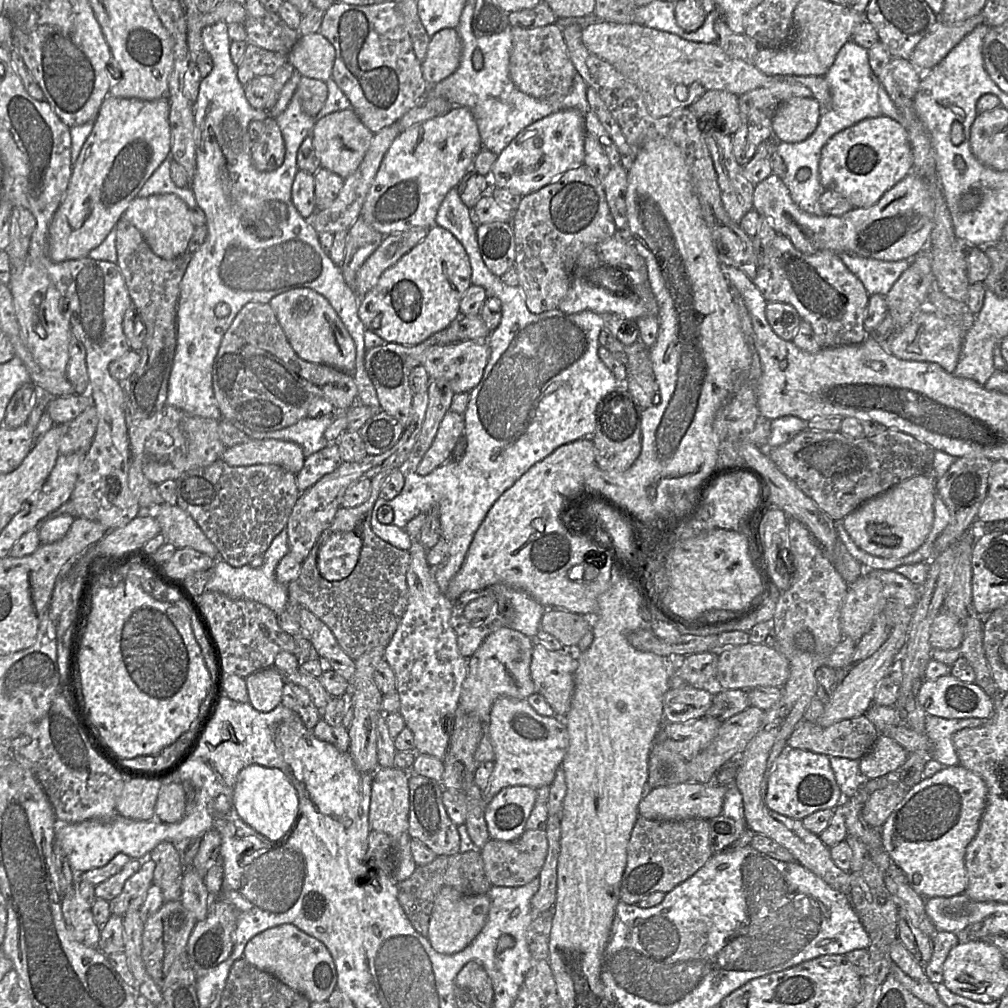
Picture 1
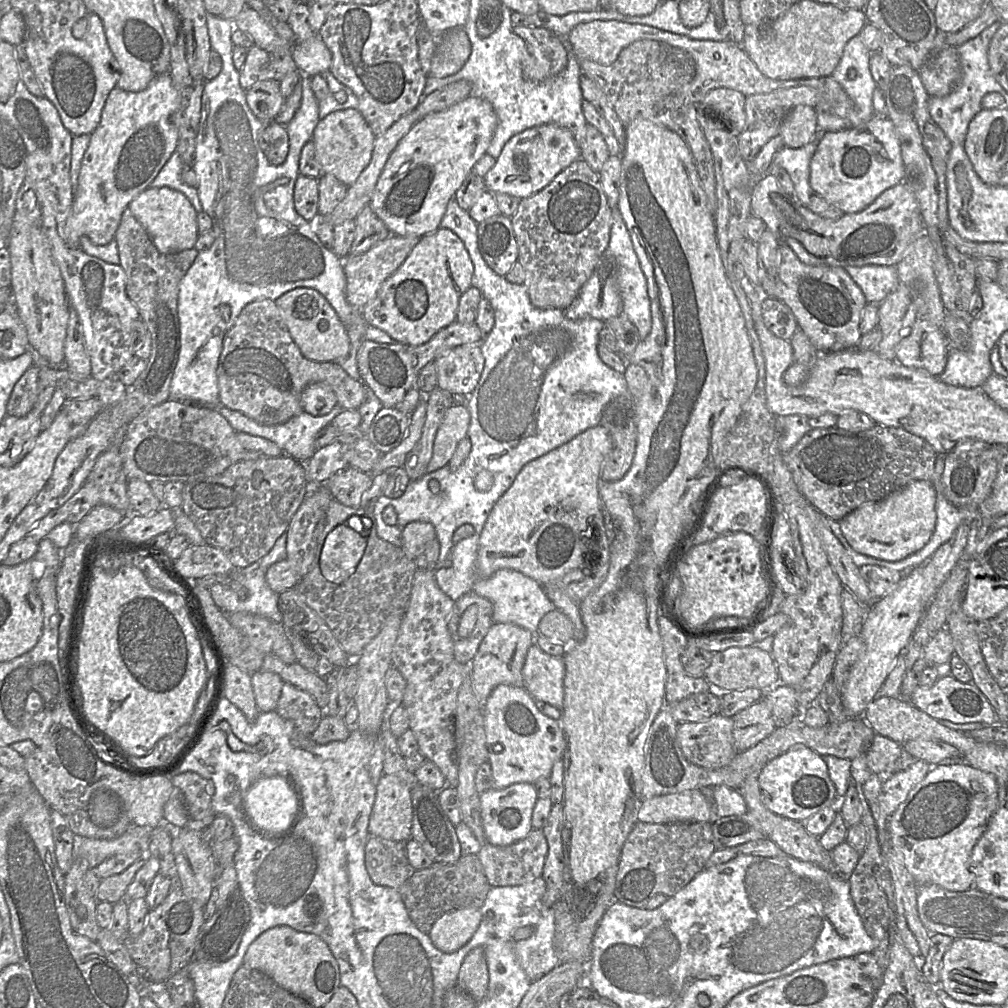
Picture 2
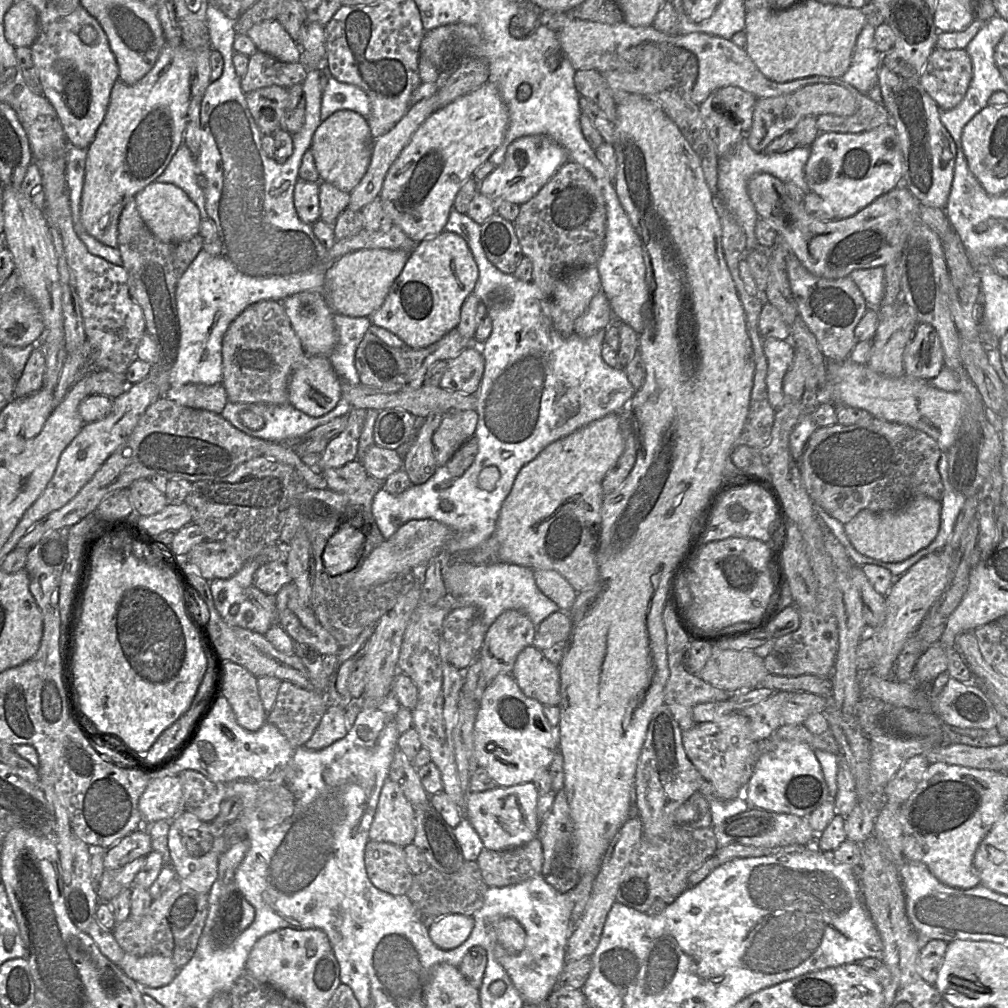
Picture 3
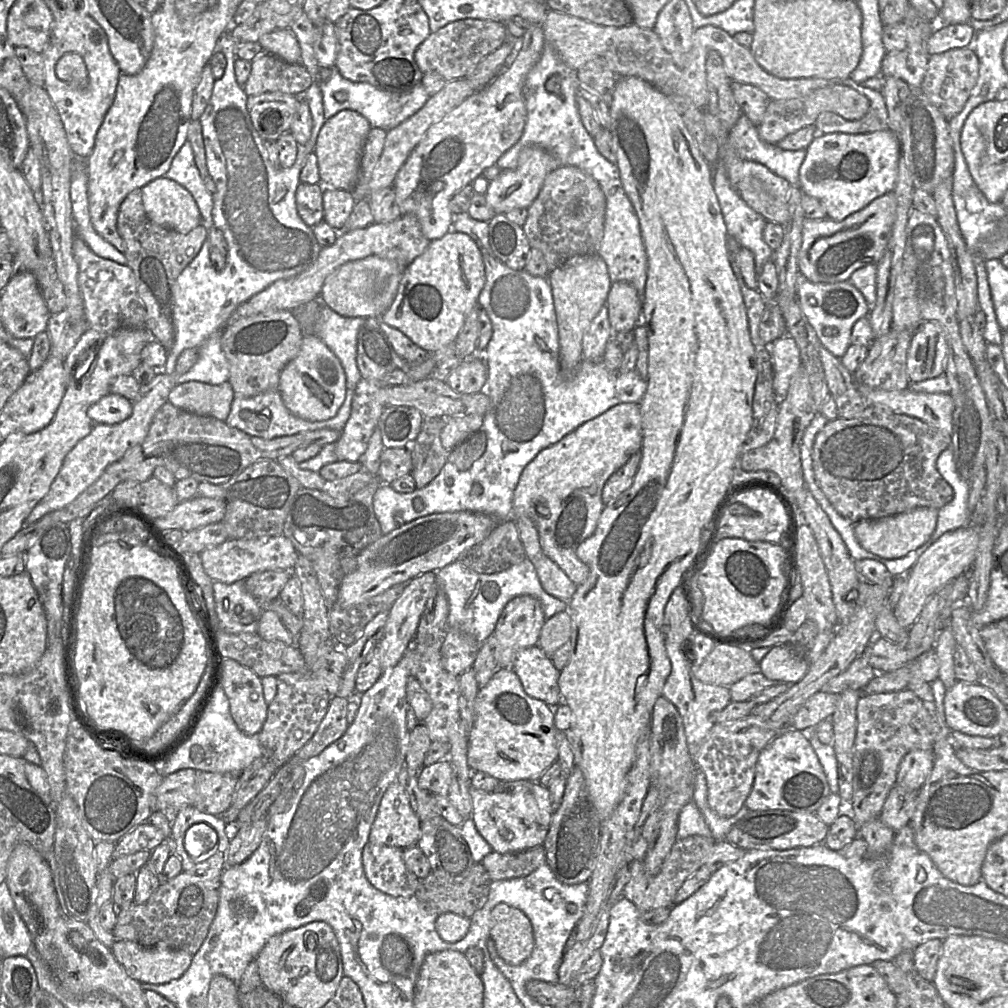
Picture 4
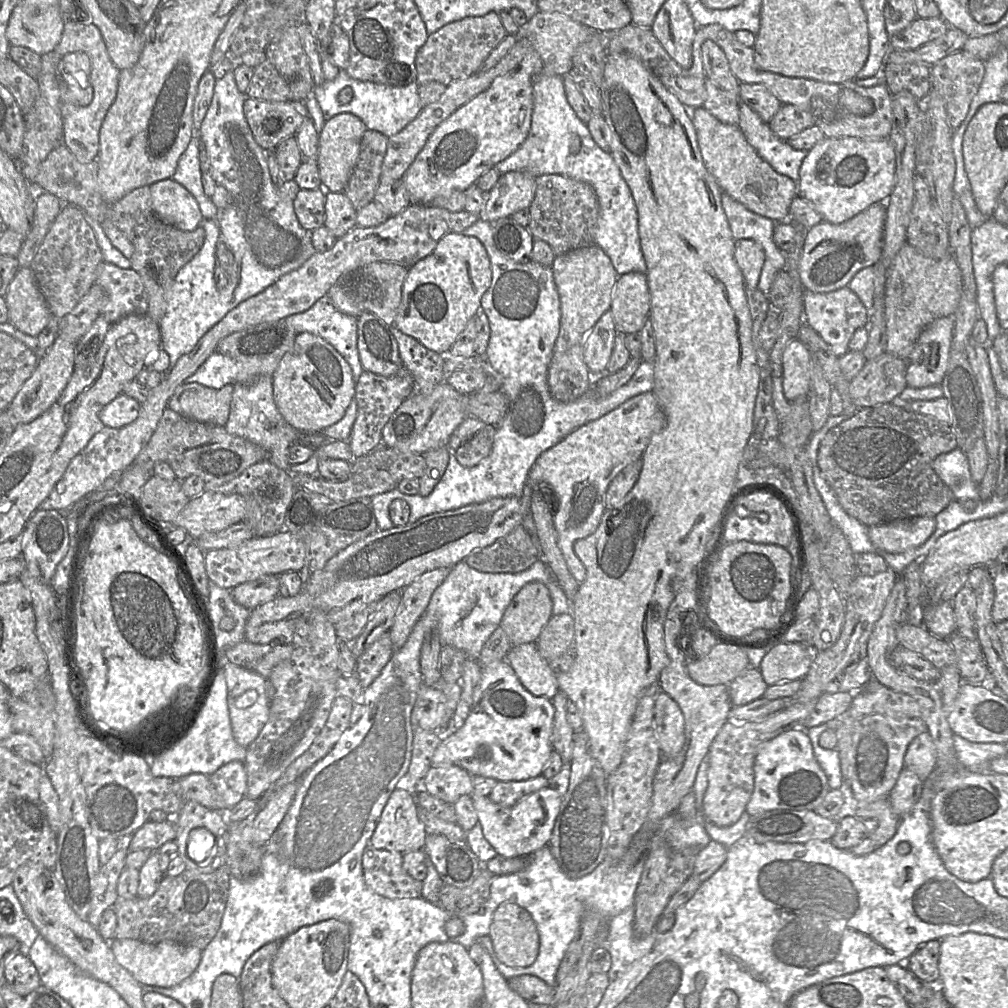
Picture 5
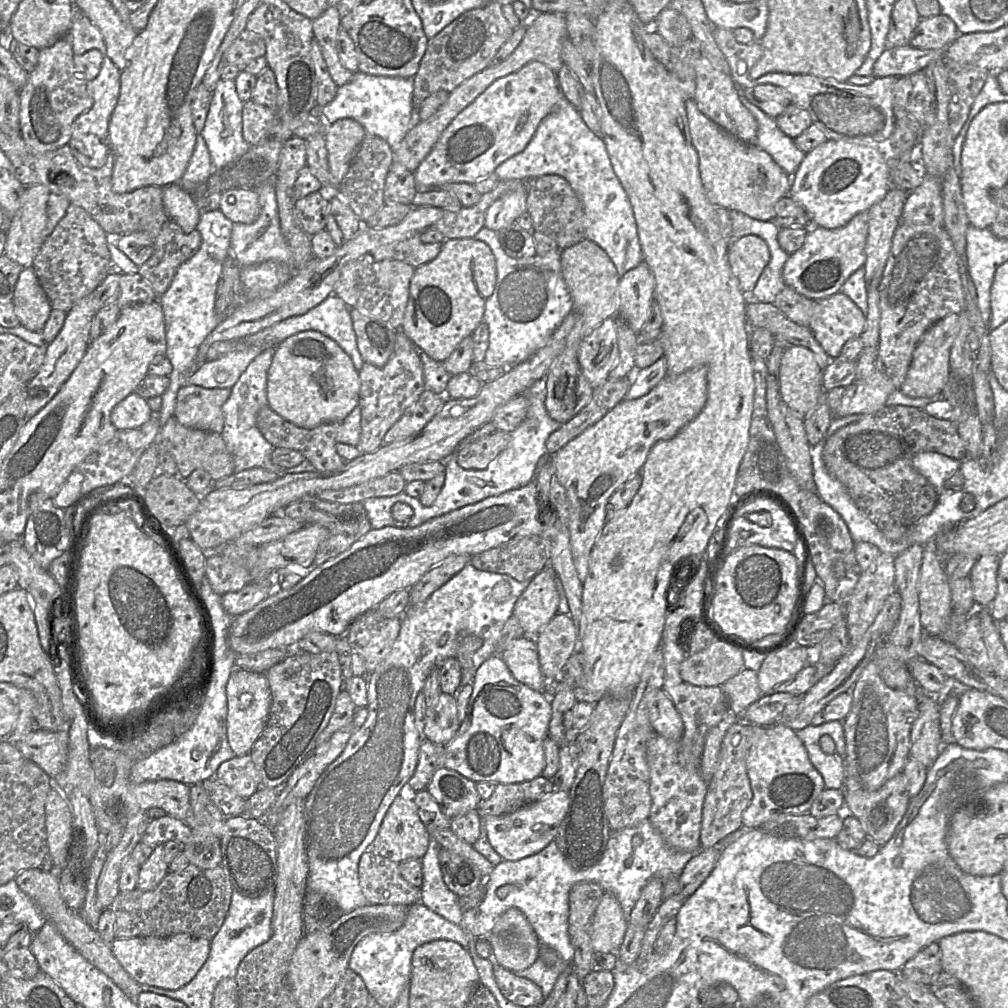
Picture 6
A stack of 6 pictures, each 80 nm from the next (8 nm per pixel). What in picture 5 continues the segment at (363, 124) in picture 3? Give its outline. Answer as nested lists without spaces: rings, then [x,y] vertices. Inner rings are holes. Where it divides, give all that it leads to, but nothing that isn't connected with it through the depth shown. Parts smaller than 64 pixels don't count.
[[[340,113],[325,122],[319,136],[317,166],[322,184],[327,192],[342,192],[346,188],[353,169],[356,166],[362,137],[367,130],[364,122],[351,113]]]

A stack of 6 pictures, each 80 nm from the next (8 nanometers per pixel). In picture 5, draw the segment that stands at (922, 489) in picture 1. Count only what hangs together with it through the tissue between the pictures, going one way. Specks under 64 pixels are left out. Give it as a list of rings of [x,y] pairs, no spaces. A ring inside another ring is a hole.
[[[912,517],[868,527],[871,543],[888,553],[902,553],[923,544],[935,529],[934,517]]]

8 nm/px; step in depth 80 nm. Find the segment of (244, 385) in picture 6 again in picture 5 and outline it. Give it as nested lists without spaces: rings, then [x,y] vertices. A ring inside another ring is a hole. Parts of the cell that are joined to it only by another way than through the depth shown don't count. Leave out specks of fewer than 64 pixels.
[[[262,375],[256,382],[248,385],[234,383],[229,417],[224,427],[228,433],[261,446],[267,451],[271,463],[282,470],[289,471],[289,447],[298,442],[301,431],[291,426],[279,413],[273,399],[272,376]],[[261,414],[266,416],[263,423],[260,421]]]

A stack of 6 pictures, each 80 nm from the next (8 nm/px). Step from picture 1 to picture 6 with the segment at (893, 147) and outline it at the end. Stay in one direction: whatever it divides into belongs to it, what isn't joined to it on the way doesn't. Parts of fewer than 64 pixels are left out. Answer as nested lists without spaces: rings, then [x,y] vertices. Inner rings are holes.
[[[828,140],[805,154],[788,196],[807,211],[813,227],[843,227],[885,197],[890,189],[889,168],[877,147]]]

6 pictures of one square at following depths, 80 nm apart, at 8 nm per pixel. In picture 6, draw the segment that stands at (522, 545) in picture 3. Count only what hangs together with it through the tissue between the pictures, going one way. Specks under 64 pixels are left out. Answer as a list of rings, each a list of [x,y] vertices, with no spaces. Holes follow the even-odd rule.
[[[697,365],[677,375],[666,375],[647,394],[622,400],[603,418],[550,455],[569,504],[568,528],[574,566],[584,583],[592,547],[606,522],[609,497],[640,472],[655,443],[674,437],[702,410],[707,401],[707,367]]]

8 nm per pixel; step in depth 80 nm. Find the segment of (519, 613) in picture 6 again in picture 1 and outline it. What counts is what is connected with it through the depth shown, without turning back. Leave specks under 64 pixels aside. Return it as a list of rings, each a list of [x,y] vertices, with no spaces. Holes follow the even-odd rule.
[[[508,626],[491,633],[468,658],[468,672],[462,684],[459,706],[475,714],[481,722],[490,721],[493,703],[499,697],[527,699],[537,693],[531,677],[533,639]]]

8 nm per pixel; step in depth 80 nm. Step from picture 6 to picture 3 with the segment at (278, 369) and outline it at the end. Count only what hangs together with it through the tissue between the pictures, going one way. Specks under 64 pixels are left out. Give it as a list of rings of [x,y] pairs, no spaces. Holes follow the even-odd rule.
[[[309,356],[292,374],[288,402],[311,417],[331,412],[342,398],[340,378],[326,356]]]

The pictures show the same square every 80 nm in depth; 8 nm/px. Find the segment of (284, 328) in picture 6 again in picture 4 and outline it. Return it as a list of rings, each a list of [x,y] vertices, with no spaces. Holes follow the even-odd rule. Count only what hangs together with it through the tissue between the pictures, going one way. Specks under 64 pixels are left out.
[[[321,303],[319,317],[312,331],[337,356],[345,371],[347,389],[353,392],[362,378],[356,356],[358,332],[365,319],[341,316]]]

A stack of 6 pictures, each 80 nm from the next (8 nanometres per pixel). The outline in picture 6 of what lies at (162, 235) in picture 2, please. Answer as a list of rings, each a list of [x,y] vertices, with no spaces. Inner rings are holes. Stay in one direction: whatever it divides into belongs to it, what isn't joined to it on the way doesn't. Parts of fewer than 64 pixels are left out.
[[[179,184],[163,188],[162,201],[166,214],[185,233],[191,233],[200,220],[200,210],[193,195]]]

